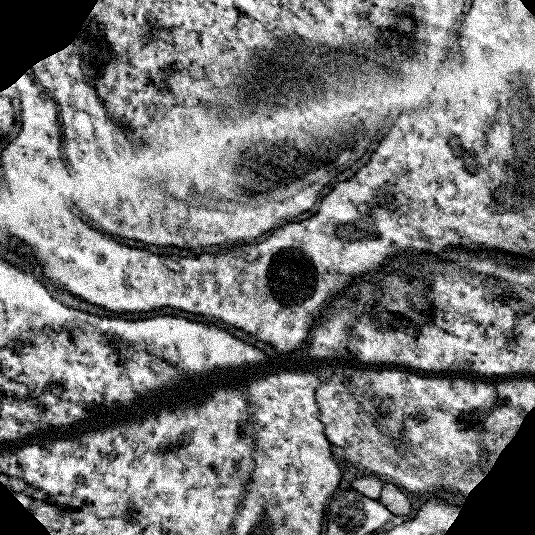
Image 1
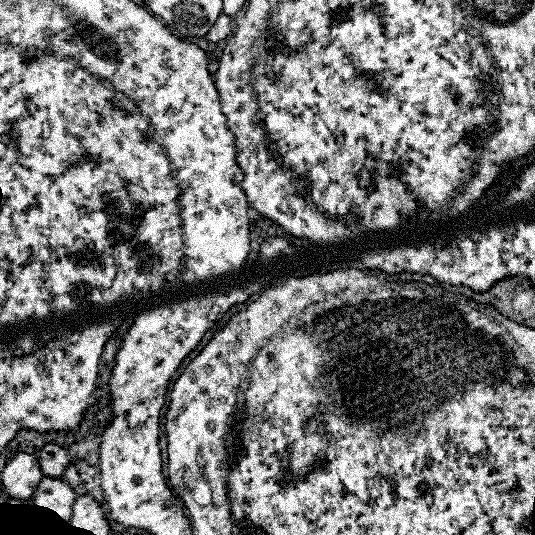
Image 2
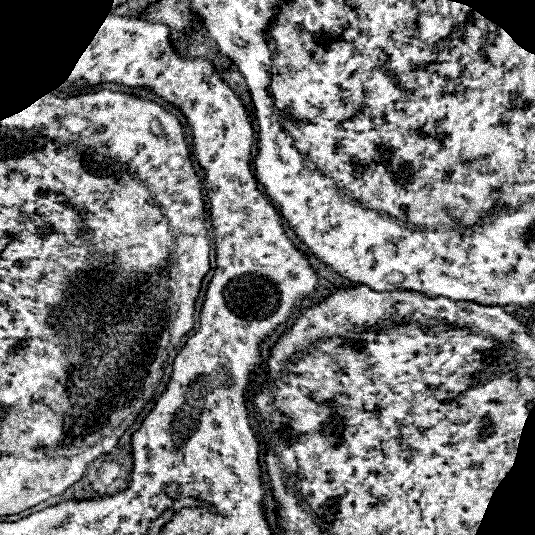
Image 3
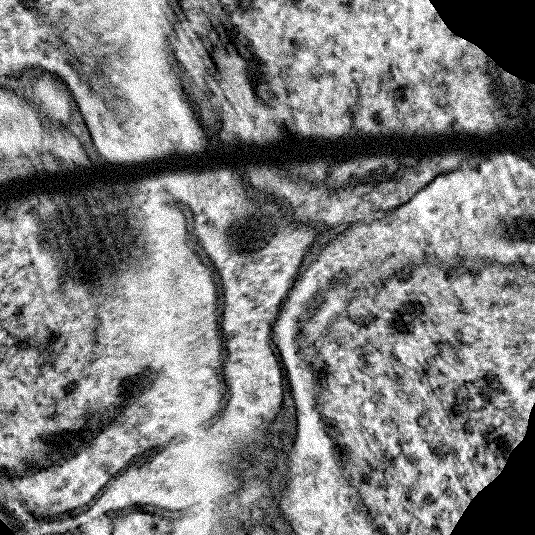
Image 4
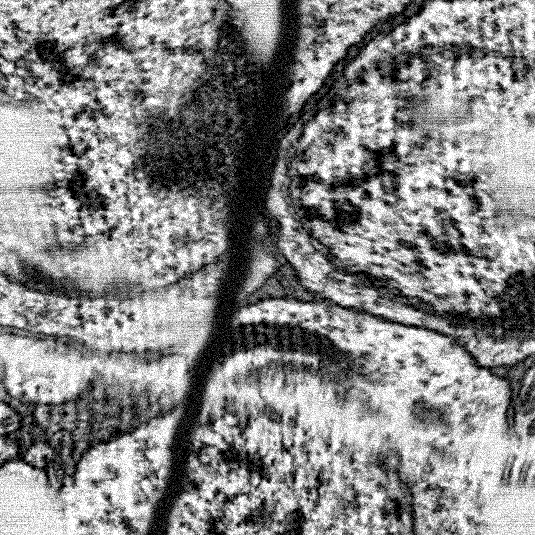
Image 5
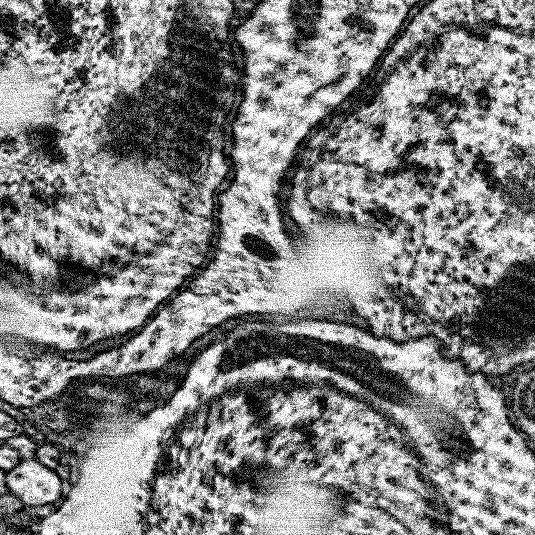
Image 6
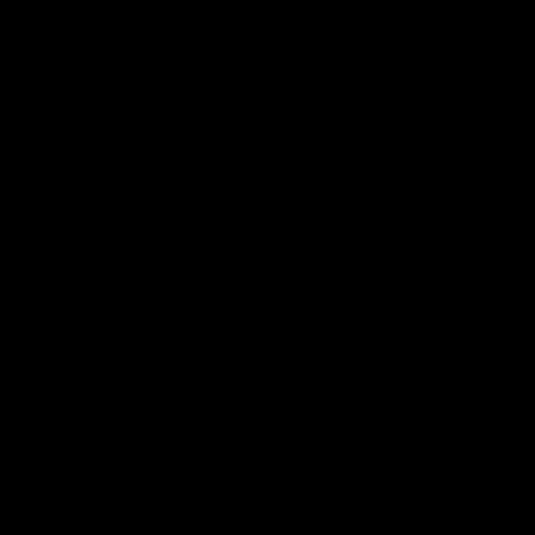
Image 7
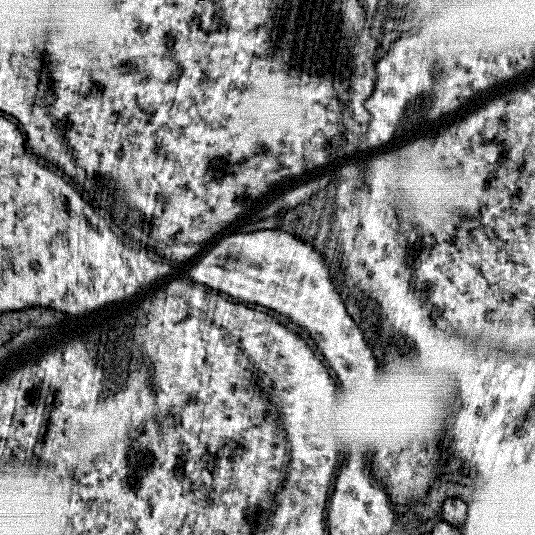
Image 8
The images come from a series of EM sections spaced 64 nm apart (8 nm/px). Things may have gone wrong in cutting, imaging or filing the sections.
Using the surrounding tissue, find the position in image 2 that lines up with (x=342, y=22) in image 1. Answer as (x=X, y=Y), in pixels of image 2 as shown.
(x=469, y=418)

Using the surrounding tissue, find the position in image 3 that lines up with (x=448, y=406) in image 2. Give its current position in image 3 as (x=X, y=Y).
(x=55, y=354)

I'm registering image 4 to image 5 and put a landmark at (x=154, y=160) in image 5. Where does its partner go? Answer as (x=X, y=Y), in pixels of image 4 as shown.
(x=77, y=261)

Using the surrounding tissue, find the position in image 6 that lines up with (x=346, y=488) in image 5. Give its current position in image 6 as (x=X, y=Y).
(x=379, y=494)

